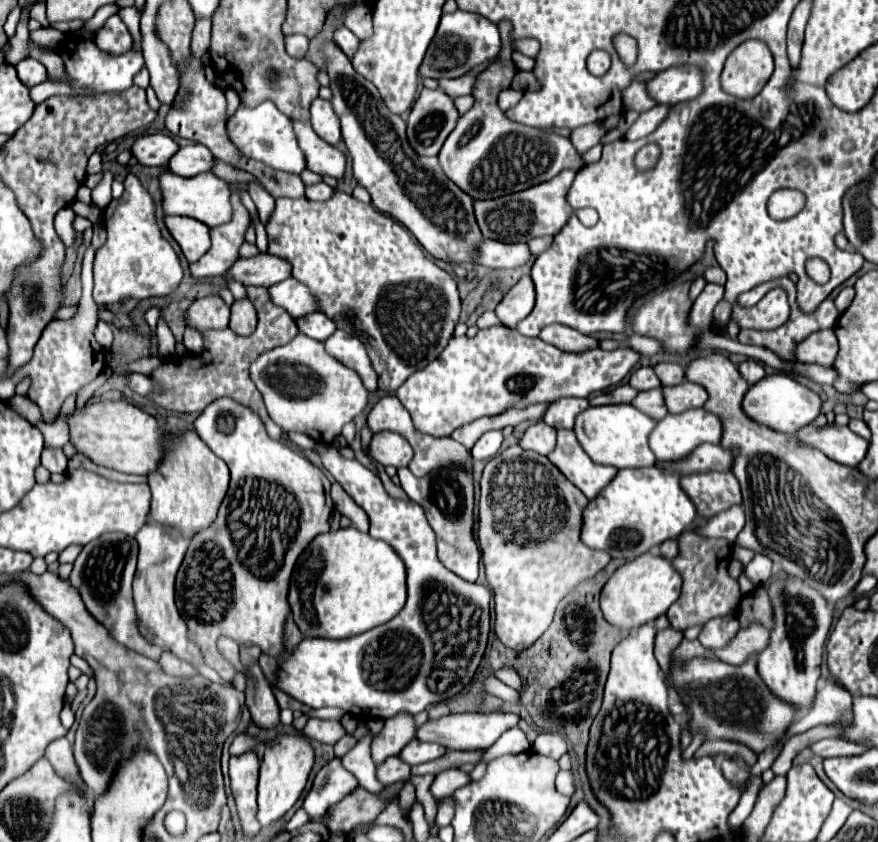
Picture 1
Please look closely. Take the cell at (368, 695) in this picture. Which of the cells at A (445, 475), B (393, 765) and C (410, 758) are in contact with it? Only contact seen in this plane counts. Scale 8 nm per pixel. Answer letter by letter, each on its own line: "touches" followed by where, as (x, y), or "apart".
A: touches (436, 544)
B: apart
C: apart

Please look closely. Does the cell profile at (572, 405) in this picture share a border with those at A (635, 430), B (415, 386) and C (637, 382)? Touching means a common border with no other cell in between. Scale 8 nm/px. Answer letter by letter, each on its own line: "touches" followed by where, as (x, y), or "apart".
A: touches (577, 414)
B: touches (569, 396)
C: apart

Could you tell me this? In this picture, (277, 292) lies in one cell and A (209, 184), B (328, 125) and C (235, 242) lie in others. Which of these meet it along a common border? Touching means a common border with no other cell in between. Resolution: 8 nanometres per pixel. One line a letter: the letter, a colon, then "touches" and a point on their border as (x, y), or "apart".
A: apart
B: apart
C: apart

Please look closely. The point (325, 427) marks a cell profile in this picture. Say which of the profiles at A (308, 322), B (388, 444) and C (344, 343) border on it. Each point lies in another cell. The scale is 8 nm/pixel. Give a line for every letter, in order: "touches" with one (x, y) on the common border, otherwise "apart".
A: touches (310, 337)
B: apart
C: touches (346, 366)

